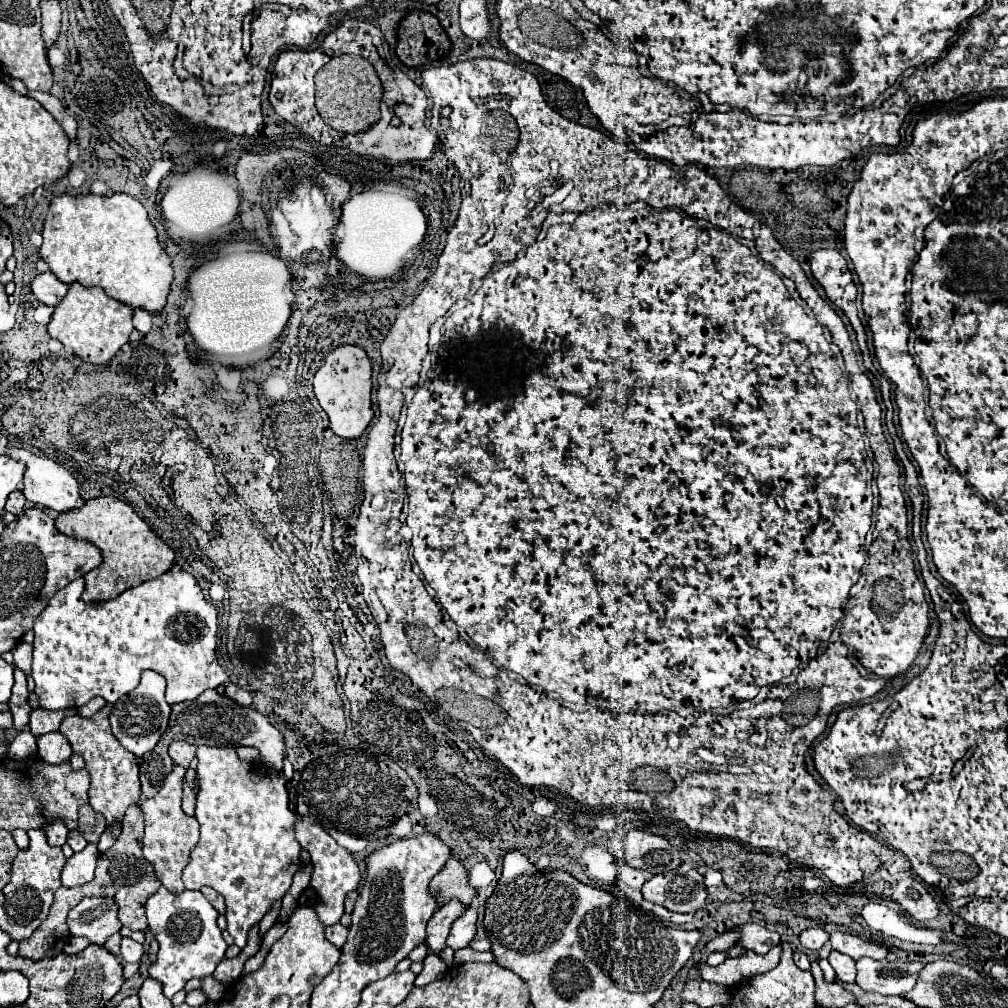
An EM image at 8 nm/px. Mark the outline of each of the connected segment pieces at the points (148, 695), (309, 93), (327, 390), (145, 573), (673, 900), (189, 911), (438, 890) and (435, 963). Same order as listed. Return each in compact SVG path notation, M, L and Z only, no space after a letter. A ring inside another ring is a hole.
M144 670L140 684L130 694L124 694L112 706L112 714L110 714L112 734L128 752L132 752L138 758L142 758L146 752L150 752L156 746L156 742L160 740L162 732L168 728L170 706L164 700L164 688L166 688L166 680L158 672Z
M322 48L320 50L284 50L280 54L278 62L276 62L272 84L270 84L270 94L268 94L270 104L274 106L274 110L286 122L304 130L314 140L320 140L322 134L326 134L326 138L328 138L328 126L322 122L318 110L314 108L314 82L312 82L312 78L330 59L330 54L324 52ZM312 56L314 56L314 64L312 64Z
M338 346L328 354L324 364L314 376L314 394L322 410L330 418L330 428L340 438L360 438L370 420L374 418L372 410L372 364L366 352L358 346Z
M100 496L84 502L84 506L56 516L56 528L70 538L96 544L102 552L102 564L84 575L84 600L112 600L124 590L152 580L174 564L174 552L148 528L148 524L132 510L132 506L114 496Z
M688 870L684 874L666 872L652 876L642 886L642 896L644 900L668 908L670 912L688 914L706 908L708 892L704 888L702 876L696 870Z
M164 886L146 902L148 930L160 944L158 960L150 966L150 976L158 978L164 986L164 996L172 998L190 978L210 976L218 962L224 958L228 944L222 940L222 932L216 924L218 912L200 892L172 894Z
M450 858L442 872L438 872L430 882L430 894L438 894L438 904L458 898L462 906L470 906L474 898L474 888L468 886L468 872L460 860Z
M428 954L422 964L424 964L424 968L416 976L416 986L426 986L426 984L442 978L446 974L446 970L448 970L448 966L436 954Z

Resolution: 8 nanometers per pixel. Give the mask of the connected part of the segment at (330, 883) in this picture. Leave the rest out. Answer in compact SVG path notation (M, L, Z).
M296 814L296 840L300 842L302 848L308 850L310 860L314 864L312 876L310 876L310 888L316 892L316 902L314 902L314 912L318 914L318 920L324 926L332 926L338 924L340 916L344 914L344 898L348 892L358 890L360 880L362 880L362 872L358 862L354 860L354 856L342 848L324 828L320 828L318 824L310 822L308 814Z

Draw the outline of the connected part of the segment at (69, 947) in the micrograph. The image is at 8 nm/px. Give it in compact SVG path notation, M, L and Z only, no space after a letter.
M70 938L64 946L64 952L66 954L76 954L76 952L82 952L88 944L90 944L88 938Z

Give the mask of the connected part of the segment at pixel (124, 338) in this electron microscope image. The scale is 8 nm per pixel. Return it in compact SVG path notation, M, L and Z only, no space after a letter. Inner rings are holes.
M80 282L70 284L68 294L56 306L48 332L52 338L60 340L78 358L90 364L106 364L130 338L132 308L110 298L102 288L84 288Z

